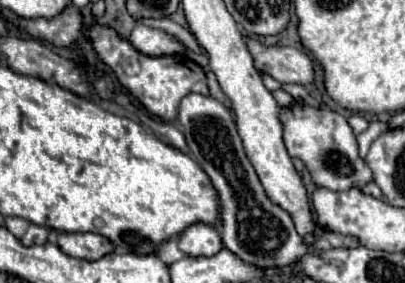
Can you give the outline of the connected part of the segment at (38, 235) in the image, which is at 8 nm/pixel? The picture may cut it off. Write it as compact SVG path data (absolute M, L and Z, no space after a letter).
M31 225L29 231L21 237L21 243L25 247L31 247L31 245L43 245L47 243L47 229L45 227L39 227L39 225Z

